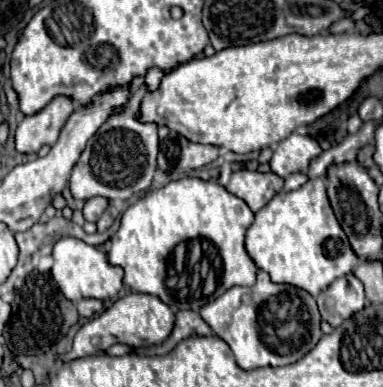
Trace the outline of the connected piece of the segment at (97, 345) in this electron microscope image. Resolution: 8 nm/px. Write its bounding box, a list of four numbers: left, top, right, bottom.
[59,293,174,361]

